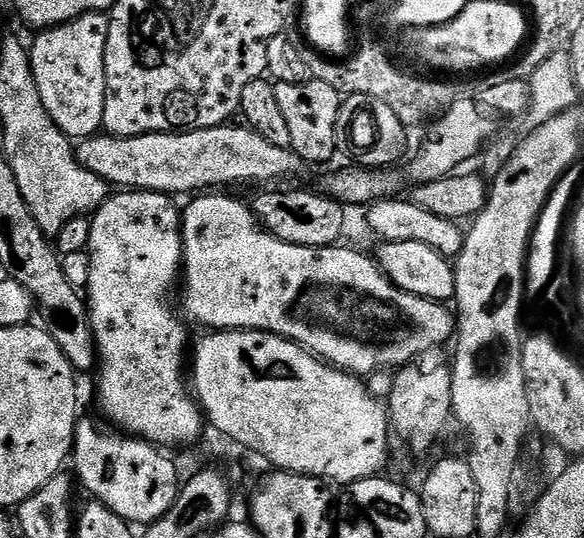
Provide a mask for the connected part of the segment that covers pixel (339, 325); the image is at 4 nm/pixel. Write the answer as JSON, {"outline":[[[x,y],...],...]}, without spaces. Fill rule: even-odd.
{"outline":[[[202,193],[191,201],[181,212],[182,217],[182,250],[184,252],[184,287],[186,292],[182,295],[182,307],[187,320],[195,319],[203,323],[206,329],[214,331],[270,331],[285,339],[291,339],[293,343],[299,343],[305,351],[327,362],[339,371],[348,371],[351,375],[369,377],[376,371],[387,369],[401,369],[418,361],[425,351],[438,347],[455,338],[456,319],[453,314],[445,311],[441,302],[433,299],[425,299],[419,295],[413,295],[407,291],[401,291],[398,286],[382,271],[373,258],[361,255],[350,247],[335,245],[332,247],[305,247],[304,245],[288,245],[288,241],[280,241],[272,233],[268,233],[258,222],[249,202],[241,203],[226,193]]]}

